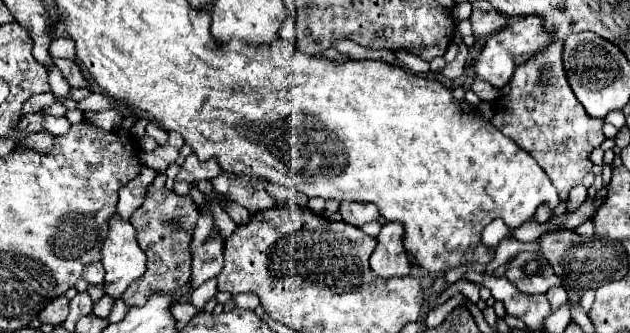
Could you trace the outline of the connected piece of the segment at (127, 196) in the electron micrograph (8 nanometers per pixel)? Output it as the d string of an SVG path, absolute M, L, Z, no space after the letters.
M144 166L142 172L132 182L128 182L126 186L120 188L120 200L118 200L116 210L124 220L128 220L132 216L132 212L142 204L142 200L146 198L146 190L154 182L156 174L158 174L156 170Z

